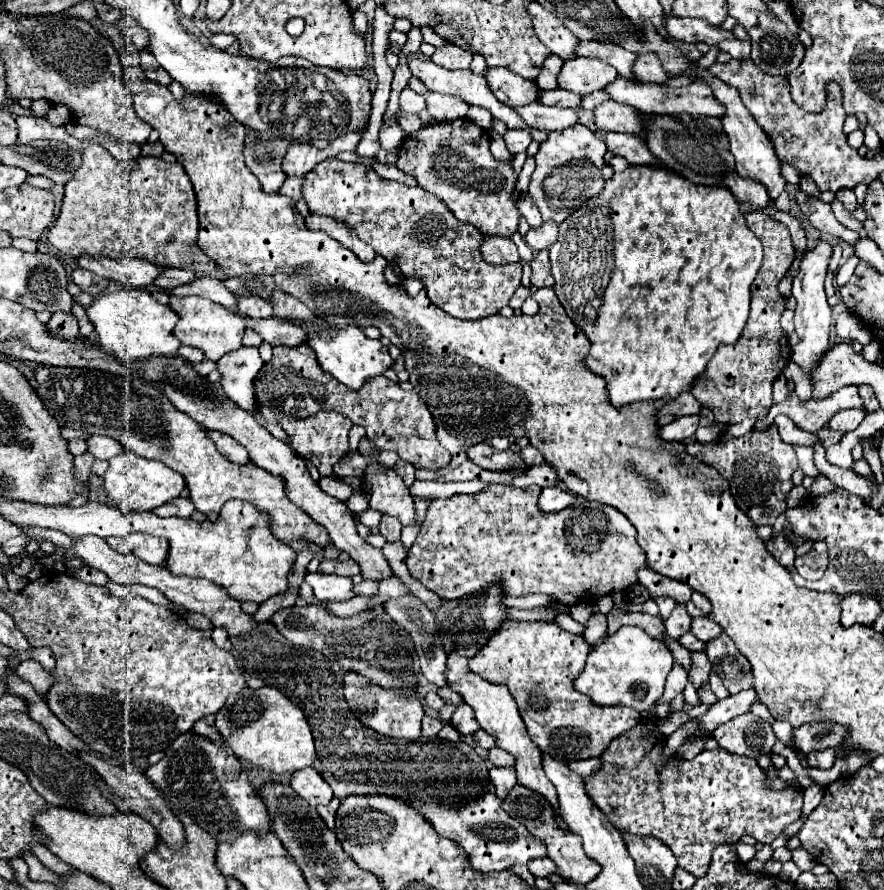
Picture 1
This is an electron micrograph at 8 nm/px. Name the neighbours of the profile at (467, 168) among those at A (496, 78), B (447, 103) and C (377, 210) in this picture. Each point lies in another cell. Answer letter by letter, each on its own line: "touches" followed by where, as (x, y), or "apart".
A: apart
B: touches (452, 119)
C: touches (451, 210)

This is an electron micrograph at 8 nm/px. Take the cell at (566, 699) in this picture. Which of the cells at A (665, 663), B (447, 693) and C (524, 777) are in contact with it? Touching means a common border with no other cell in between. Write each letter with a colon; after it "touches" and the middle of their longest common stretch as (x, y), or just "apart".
A: touches (591, 698)
B: apart
C: touches (512, 698)

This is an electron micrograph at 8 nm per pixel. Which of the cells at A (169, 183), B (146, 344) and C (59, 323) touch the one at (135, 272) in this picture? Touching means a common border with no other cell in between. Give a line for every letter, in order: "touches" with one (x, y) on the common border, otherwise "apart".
A: touches (122, 257)
B: touches (135, 287)
C: apart

